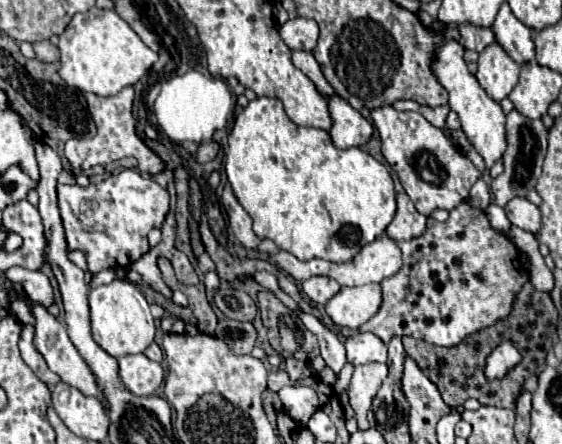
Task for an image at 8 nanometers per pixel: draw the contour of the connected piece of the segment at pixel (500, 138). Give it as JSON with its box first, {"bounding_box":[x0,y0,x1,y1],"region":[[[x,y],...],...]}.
{"bounding_box":[432,40,506,168],"region":[[[446,40],[444,46],[438,50],[438,60],[432,64],[434,74],[438,76],[440,84],[448,90],[450,94],[450,108],[458,114],[462,130],[470,144],[476,148],[476,152],[484,158],[486,168],[492,168],[498,160],[502,160],[502,154],[506,152],[506,132],[504,132],[504,114],[498,102],[486,96],[486,92],[480,88],[478,80],[468,72],[466,62],[462,58],[464,48],[454,42]]]}

